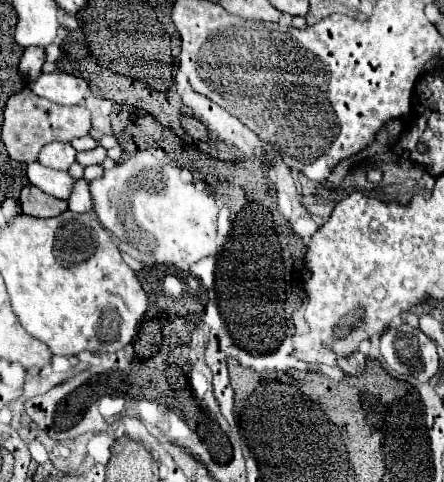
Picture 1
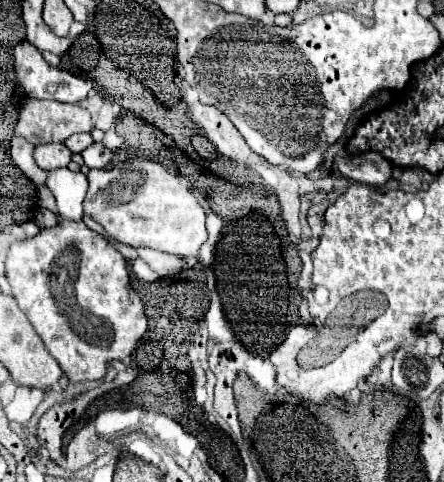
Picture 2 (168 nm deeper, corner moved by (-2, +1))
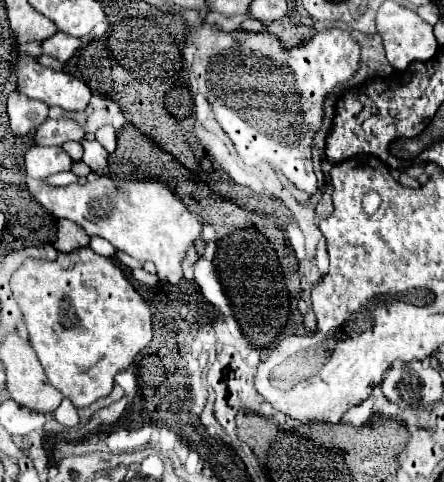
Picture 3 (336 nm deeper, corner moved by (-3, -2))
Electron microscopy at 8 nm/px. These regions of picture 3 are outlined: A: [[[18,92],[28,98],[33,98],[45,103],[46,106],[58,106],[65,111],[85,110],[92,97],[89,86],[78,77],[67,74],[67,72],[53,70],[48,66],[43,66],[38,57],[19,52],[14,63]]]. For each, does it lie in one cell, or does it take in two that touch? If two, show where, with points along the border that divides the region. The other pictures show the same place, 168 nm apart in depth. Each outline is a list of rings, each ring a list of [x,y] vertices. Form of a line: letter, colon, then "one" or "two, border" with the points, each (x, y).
A: one

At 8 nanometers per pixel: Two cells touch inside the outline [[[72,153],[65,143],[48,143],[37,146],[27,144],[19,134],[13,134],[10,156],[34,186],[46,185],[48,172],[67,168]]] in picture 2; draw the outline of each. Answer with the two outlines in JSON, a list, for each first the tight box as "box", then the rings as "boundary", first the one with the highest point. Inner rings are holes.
[{"box":[10,134,48,186],"boundary":[[[13,134],[11,139],[10,156],[14,164],[21,169],[22,173],[32,180],[34,186],[46,185],[48,179],[48,171],[40,169],[33,159],[35,146],[27,144],[19,134]]]},{"box":[33,143,72,172],"boundary":[[[48,143],[35,146],[33,159],[40,169],[49,172],[55,169],[67,168],[72,155],[65,143]]]}]

